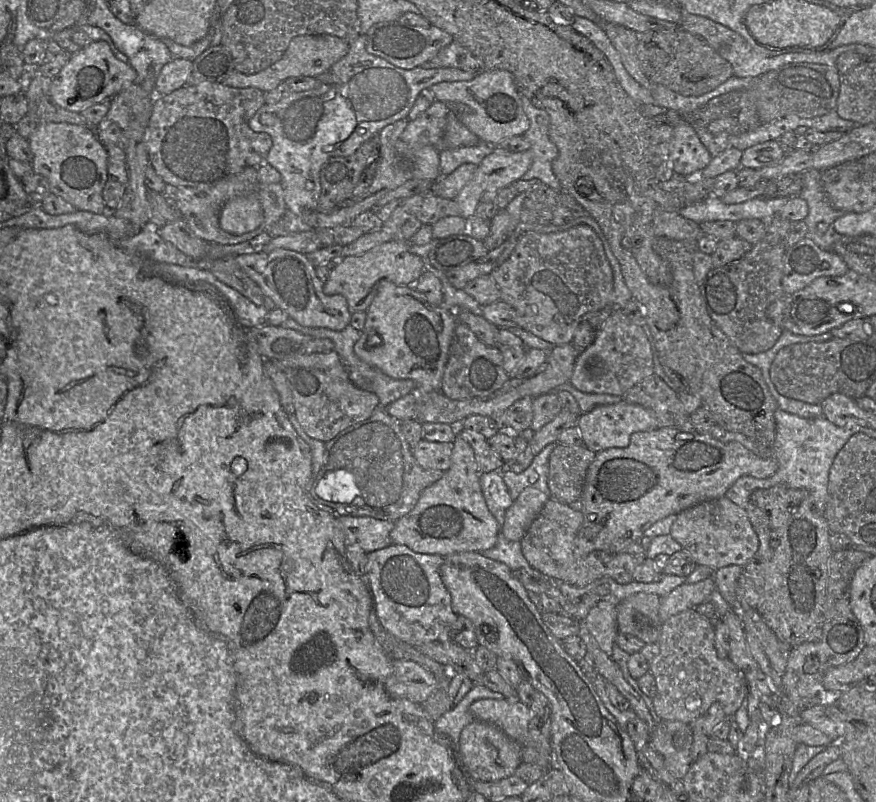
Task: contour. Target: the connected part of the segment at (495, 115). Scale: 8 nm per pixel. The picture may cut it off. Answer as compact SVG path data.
M482 70L468 81L444 81L429 88L435 100L451 106L458 120L481 142L496 144L503 139L523 135L529 128L513 75L506 70Z

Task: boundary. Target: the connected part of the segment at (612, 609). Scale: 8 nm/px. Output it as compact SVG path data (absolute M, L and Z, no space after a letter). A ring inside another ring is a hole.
M600 601L590 609L583 622L599 648L610 656L619 632L616 607Z

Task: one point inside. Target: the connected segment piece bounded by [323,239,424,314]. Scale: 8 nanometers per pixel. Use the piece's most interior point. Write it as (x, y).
(356, 277)

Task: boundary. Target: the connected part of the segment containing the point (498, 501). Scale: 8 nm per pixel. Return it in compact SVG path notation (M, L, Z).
M500 471L480 473L480 487L489 511L501 527L504 523L507 509L514 502L504 483L502 473Z

